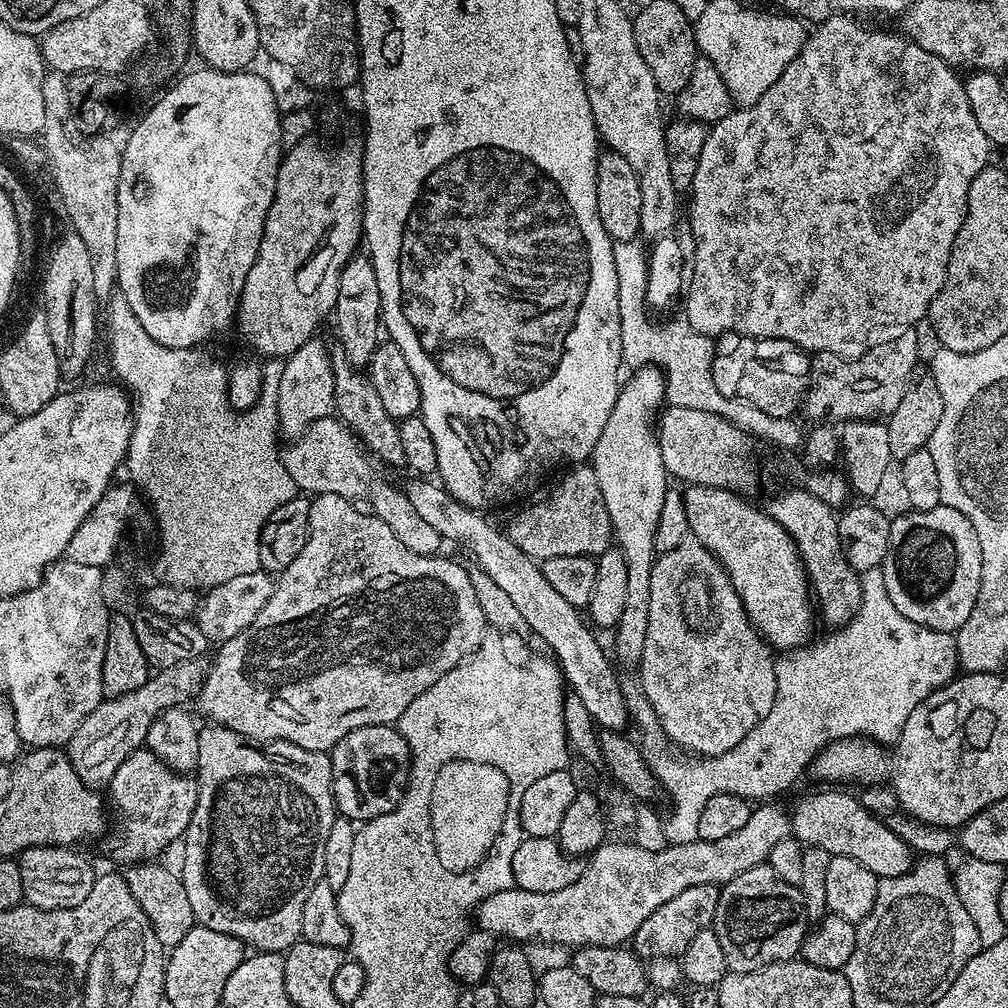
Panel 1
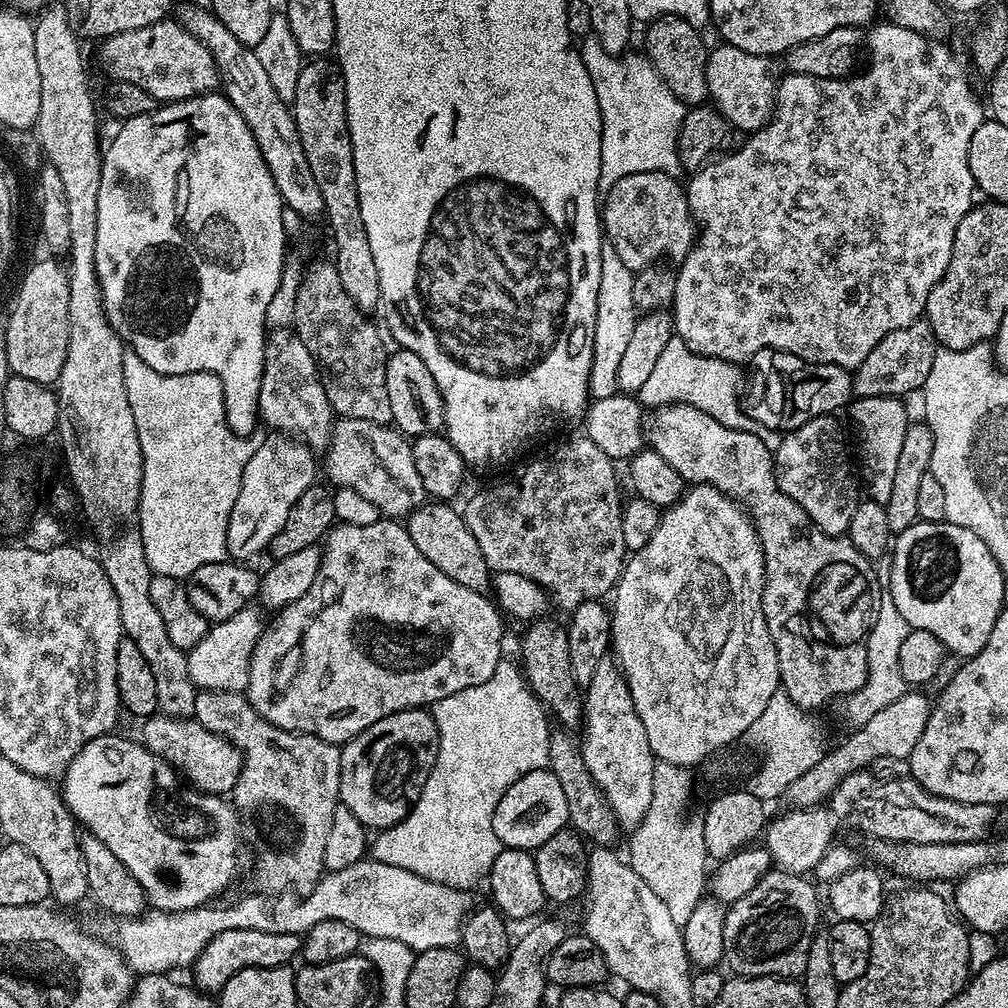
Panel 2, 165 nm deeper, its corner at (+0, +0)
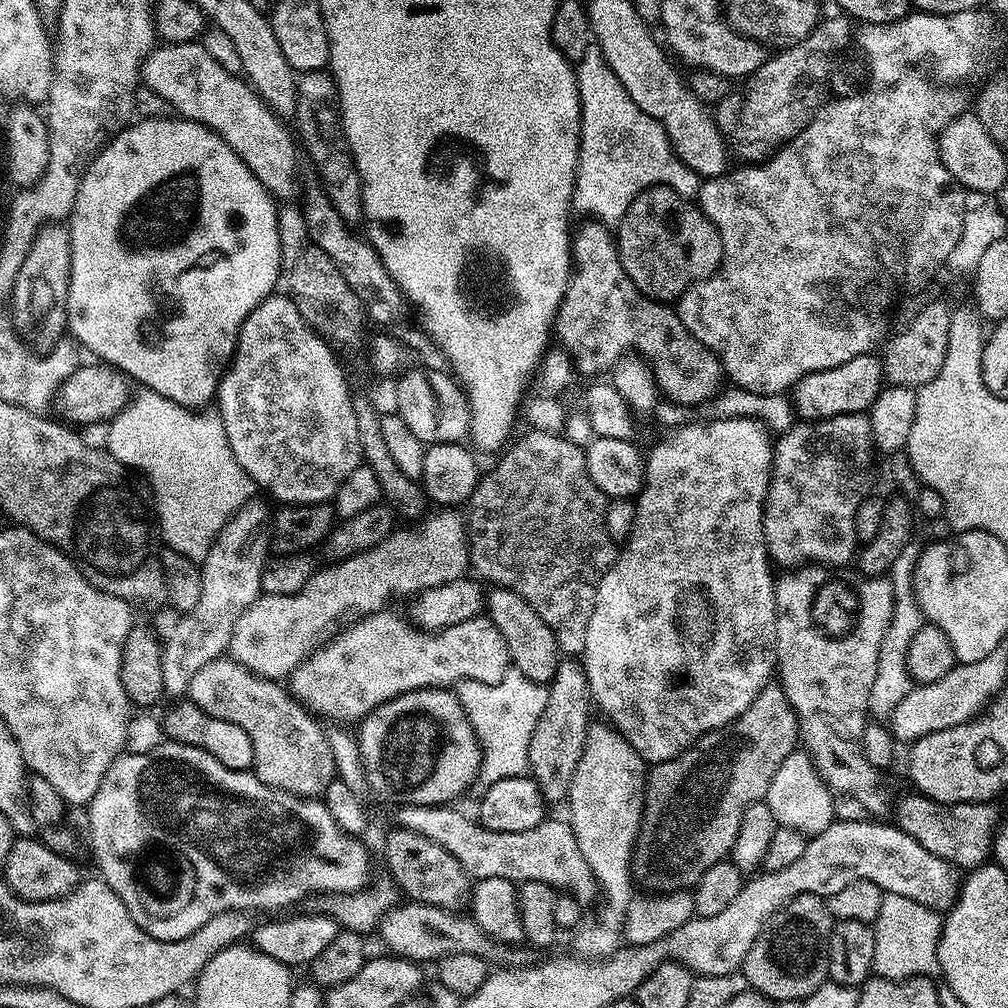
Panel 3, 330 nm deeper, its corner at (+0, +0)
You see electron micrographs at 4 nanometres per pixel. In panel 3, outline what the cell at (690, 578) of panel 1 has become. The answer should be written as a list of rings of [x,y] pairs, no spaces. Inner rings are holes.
[[[754,417],[708,418],[697,424],[684,422],[665,440],[647,449],[644,462],[644,487],[635,497],[636,517],[627,540],[619,549],[616,561],[610,566],[597,586],[597,596],[590,624],[586,631],[586,644],[582,665],[588,679],[591,703],[605,712],[607,723],[624,736],[626,742],[649,765],[661,764],[684,752],[695,740],[707,732],[718,730],[746,710],[754,698],[773,679],[776,668],[776,586],[774,568],[768,559],[764,541],[764,500],[772,481],[772,450],[774,436],[769,426]]]

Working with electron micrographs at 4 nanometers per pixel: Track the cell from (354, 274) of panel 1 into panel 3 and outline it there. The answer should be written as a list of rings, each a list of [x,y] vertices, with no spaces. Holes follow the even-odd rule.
[[[327,71],[305,72],[296,85],[295,131],[300,131],[302,148],[308,151],[316,167],[319,183],[330,198],[334,210],[349,226],[356,226],[364,220],[362,202],[362,178],[358,174],[356,158],[352,155],[348,140],[344,137],[344,124],[340,120],[340,97],[336,94],[336,81]]]

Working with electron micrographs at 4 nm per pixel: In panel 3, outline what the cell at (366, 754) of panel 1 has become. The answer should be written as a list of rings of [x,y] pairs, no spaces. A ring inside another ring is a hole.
[[[419,688],[395,696],[359,721],[359,728],[360,761],[367,787],[373,788],[382,799],[389,800],[392,806],[448,806],[456,802],[471,784],[477,783],[482,755],[480,739],[476,737],[474,726],[470,726],[470,718],[466,718],[466,710],[455,691],[448,688]]]

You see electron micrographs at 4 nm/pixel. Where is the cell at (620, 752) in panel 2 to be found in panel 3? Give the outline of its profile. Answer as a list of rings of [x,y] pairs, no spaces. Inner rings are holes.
[[[601,720],[589,725],[583,754],[569,786],[567,806],[578,850],[606,896],[602,910],[592,916],[596,922],[596,959],[612,956],[621,945],[625,916],[634,902],[632,855],[644,812],[647,769],[646,761],[610,724]]]

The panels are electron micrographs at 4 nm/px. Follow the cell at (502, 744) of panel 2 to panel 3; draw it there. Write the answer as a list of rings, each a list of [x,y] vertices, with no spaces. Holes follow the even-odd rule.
[[[510,670],[497,684],[461,680],[454,691],[480,739],[479,787],[486,789],[494,782],[502,782],[502,778],[529,775],[530,740],[546,707],[547,687],[526,678],[521,672]]]

